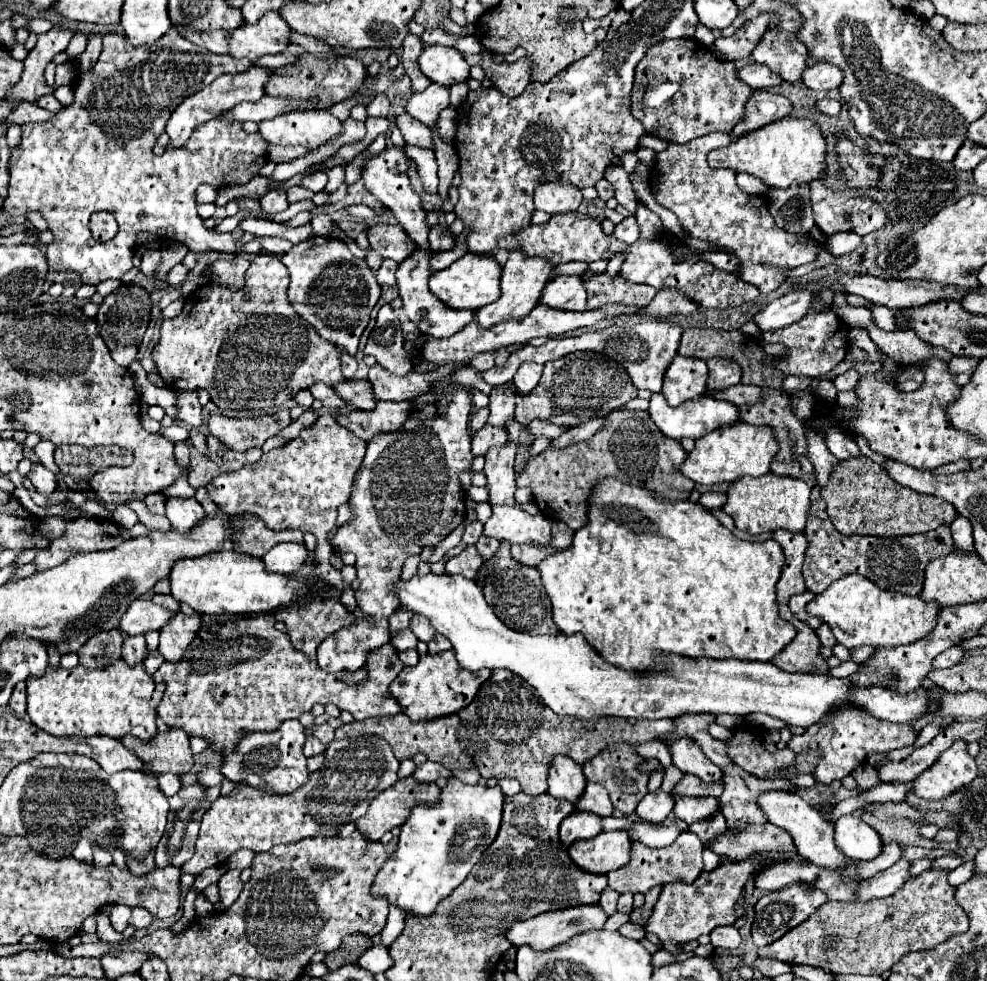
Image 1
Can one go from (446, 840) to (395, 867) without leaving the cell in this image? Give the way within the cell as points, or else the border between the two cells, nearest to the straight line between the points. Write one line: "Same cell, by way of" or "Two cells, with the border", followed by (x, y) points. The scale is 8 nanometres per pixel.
Same cell, by way of (422, 855)

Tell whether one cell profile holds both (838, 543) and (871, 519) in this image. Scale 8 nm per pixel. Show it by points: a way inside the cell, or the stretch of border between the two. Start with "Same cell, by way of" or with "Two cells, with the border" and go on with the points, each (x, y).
Two cells, with the border (826, 504), (830, 520), (832, 520), (832, 524), (834, 524), (840, 534), (845, 534), (846, 536), (872, 535), (879, 537), (908, 535)

